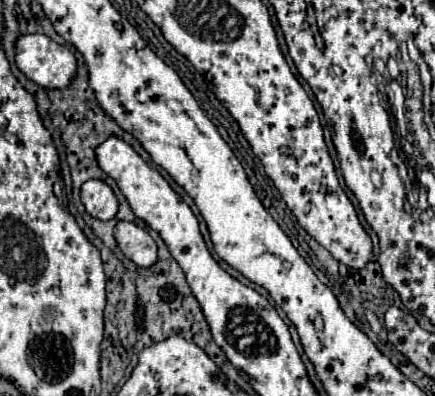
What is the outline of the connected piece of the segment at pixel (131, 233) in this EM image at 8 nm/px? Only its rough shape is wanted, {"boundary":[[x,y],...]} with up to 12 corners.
{"boundary":[[118,222],[114,236],[124,256],[148,268],[156,242],[134,222]]}

